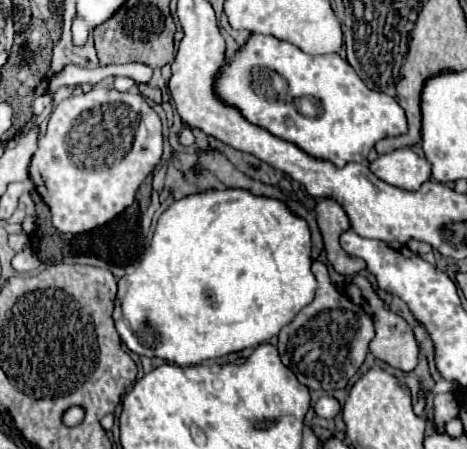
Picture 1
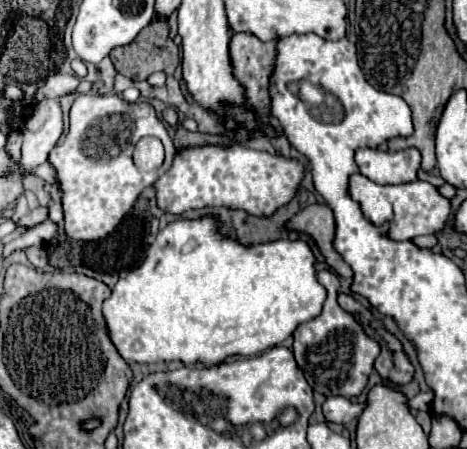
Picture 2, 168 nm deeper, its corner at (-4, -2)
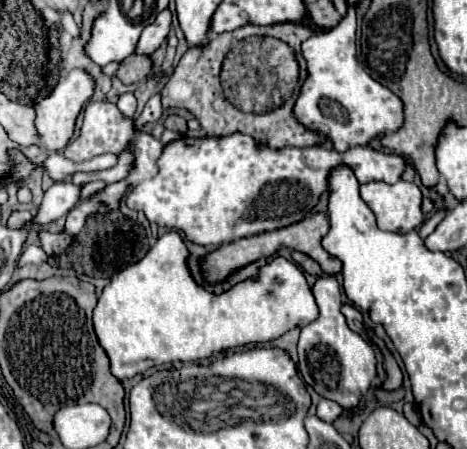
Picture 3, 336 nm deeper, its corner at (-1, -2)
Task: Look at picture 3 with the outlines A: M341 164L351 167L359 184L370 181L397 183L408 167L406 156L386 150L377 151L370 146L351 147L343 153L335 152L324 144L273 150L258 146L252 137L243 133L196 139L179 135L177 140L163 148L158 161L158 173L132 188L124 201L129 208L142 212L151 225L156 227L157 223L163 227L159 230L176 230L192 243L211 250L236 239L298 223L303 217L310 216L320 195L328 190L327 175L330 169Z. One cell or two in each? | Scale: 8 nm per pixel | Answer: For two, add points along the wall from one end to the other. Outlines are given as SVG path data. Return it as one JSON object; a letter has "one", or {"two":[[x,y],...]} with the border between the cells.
{"A":"one"}

